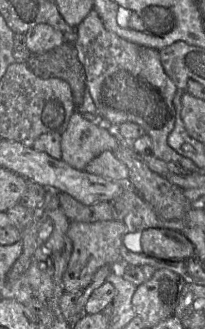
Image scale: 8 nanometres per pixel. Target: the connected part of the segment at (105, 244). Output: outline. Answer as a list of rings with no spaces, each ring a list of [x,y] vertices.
[[[114,220],[94,223],[71,222],[67,234],[73,243],[73,251],[63,276],[63,288],[66,293],[83,291],[91,283],[96,272],[104,266],[117,265],[117,269],[119,270],[119,266],[122,264],[120,249],[123,243],[125,229],[124,222]]]

